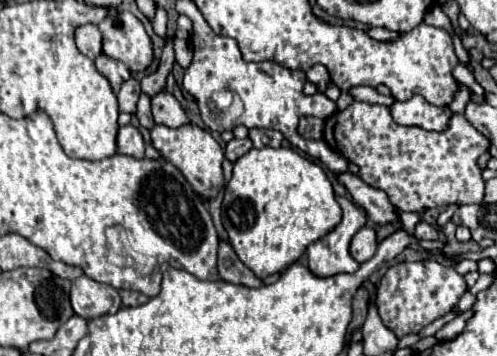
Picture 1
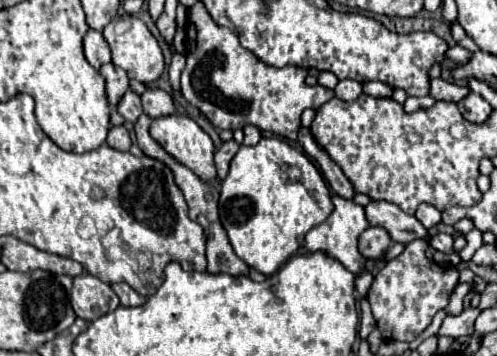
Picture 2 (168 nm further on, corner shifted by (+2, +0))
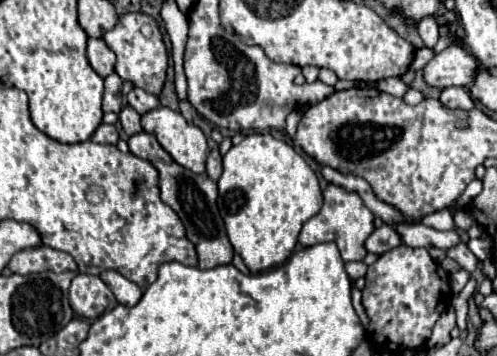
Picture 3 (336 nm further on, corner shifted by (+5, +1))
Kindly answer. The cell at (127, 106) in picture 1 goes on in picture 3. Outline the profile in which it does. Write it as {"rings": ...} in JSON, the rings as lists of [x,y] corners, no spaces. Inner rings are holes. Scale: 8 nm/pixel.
{"rings":[[[124,105],[124,109],[120,111],[120,123],[122,123],[122,129],[126,135],[136,135],[142,131],[140,115],[130,105]]]}

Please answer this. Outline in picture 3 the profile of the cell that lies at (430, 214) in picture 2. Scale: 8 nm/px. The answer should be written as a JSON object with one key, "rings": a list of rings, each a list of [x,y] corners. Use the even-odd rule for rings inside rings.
{"rings":[[[442,209],[442,211],[436,211],[428,217],[422,219],[422,223],[426,223],[428,227],[434,227],[438,231],[450,231],[450,229],[456,229],[454,225],[454,215],[450,209]]]}

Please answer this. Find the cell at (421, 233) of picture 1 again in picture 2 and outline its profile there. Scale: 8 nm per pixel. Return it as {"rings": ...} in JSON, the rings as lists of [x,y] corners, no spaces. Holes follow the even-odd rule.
{"rings":[[[437,232],[437,234],[431,236],[429,246],[435,248],[435,250],[441,250],[441,252],[451,252],[453,250],[453,236],[443,234],[443,232]]]}

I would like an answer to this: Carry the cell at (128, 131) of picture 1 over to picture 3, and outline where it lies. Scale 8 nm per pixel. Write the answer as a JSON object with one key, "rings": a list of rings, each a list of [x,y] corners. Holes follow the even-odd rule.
{"rings":[[[100,123],[98,129],[92,133],[90,137],[94,143],[108,143],[108,145],[116,145],[118,143],[118,131],[114,125],[106,125],[106,123]]]}

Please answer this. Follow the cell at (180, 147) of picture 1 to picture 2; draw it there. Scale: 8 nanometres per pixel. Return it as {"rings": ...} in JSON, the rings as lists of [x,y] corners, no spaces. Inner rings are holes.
{"rings":[[[173,114],[173,116],[163,116],[163,118],[155,118],[151,122],[151,136],[155,142],[159,142],[163,146],[165,152],[169,152],[177,162],[181,162],[183,166],[187,166],[189,170],[193,170],[203,182],[213,182],[217,178],[215,172],[215,164],[213,164],[213,154],[215,154],[215,146],[211,142],[211,138],[189,118],[189,116],[181,116],[181,114]]]}

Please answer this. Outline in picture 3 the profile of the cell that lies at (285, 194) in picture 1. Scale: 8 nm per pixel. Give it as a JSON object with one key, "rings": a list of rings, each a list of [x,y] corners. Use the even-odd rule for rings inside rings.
{"rings":[[[250,133],[242,139],[242,143],[232,145],[224,155],[224,171],[218,179],[218,209],[226,223],[228,239],[234,251],[244,259],[246,267],[252,273],[276,267],[288,259],[292,249],[296,247],[298,233],[302,225],[314,217],[322,207],[322,189],[318,185],[316,173],[304,161],[300,153],[294,151],[292,145],[272,137],[270,133]]]}

